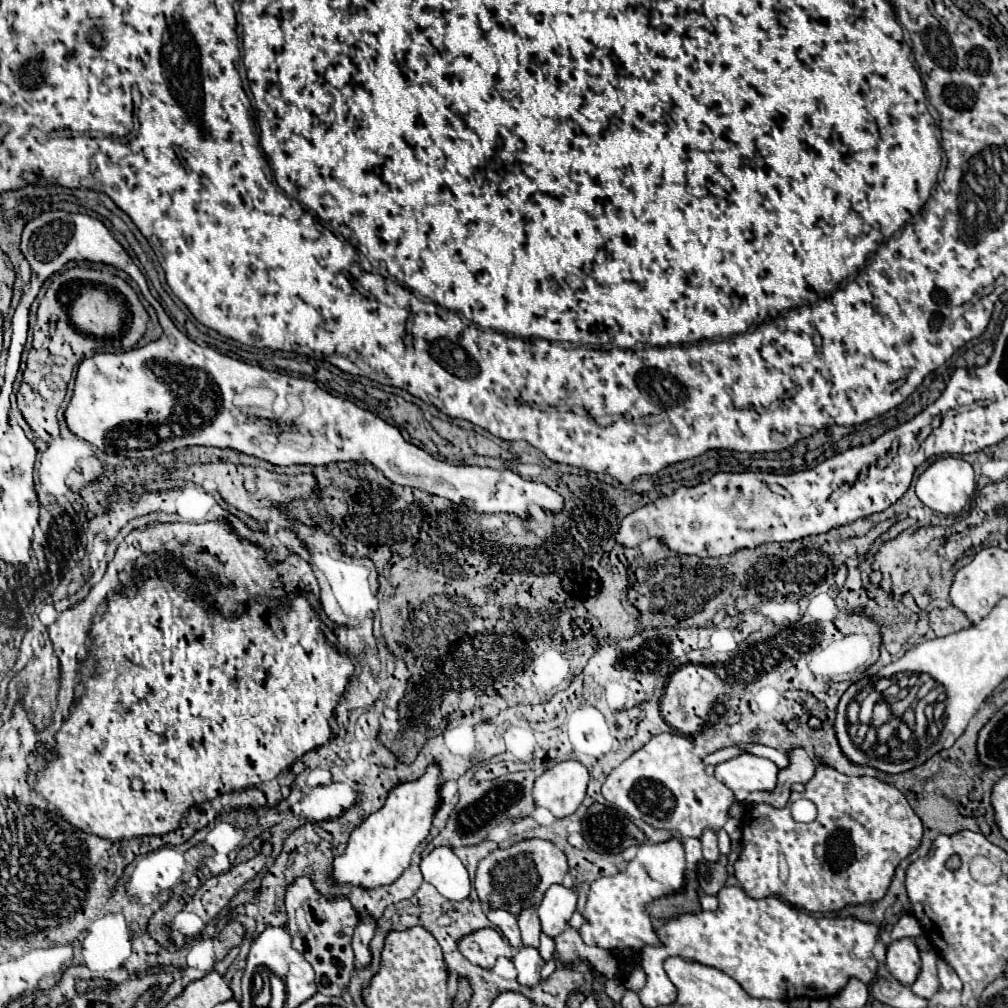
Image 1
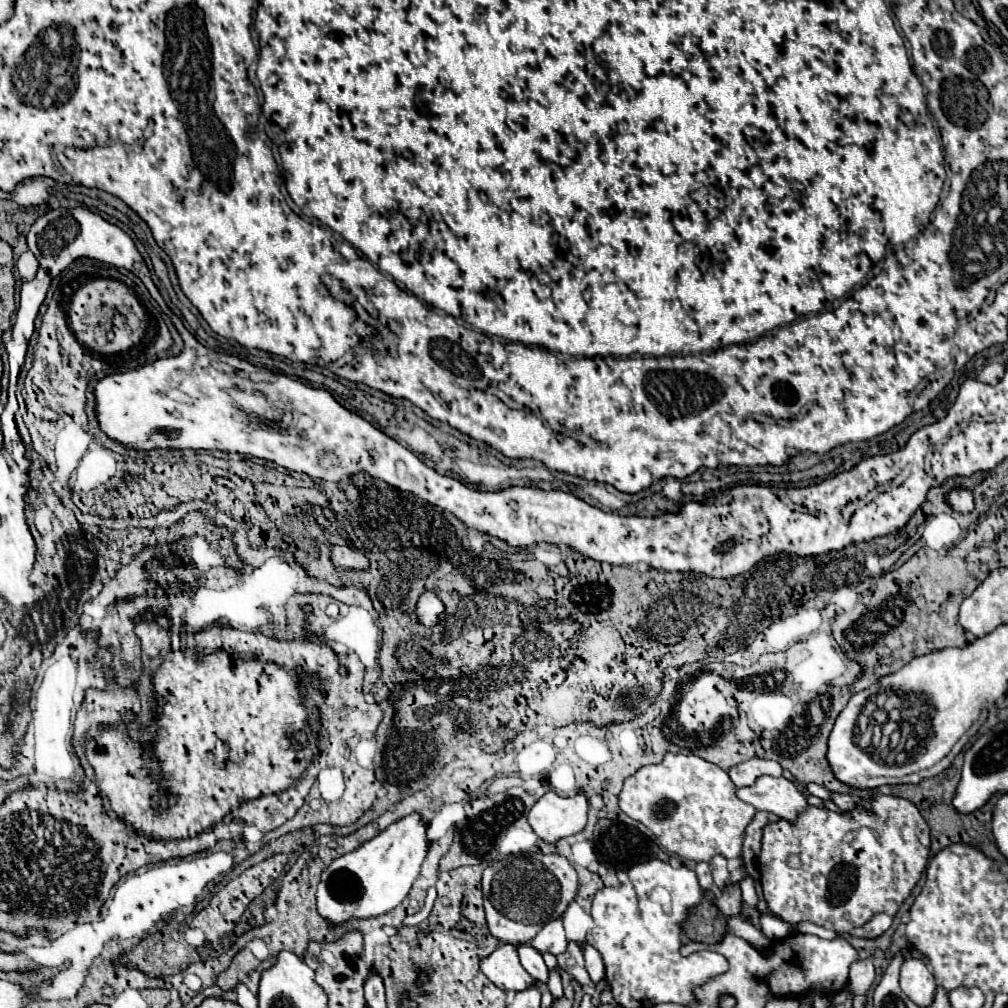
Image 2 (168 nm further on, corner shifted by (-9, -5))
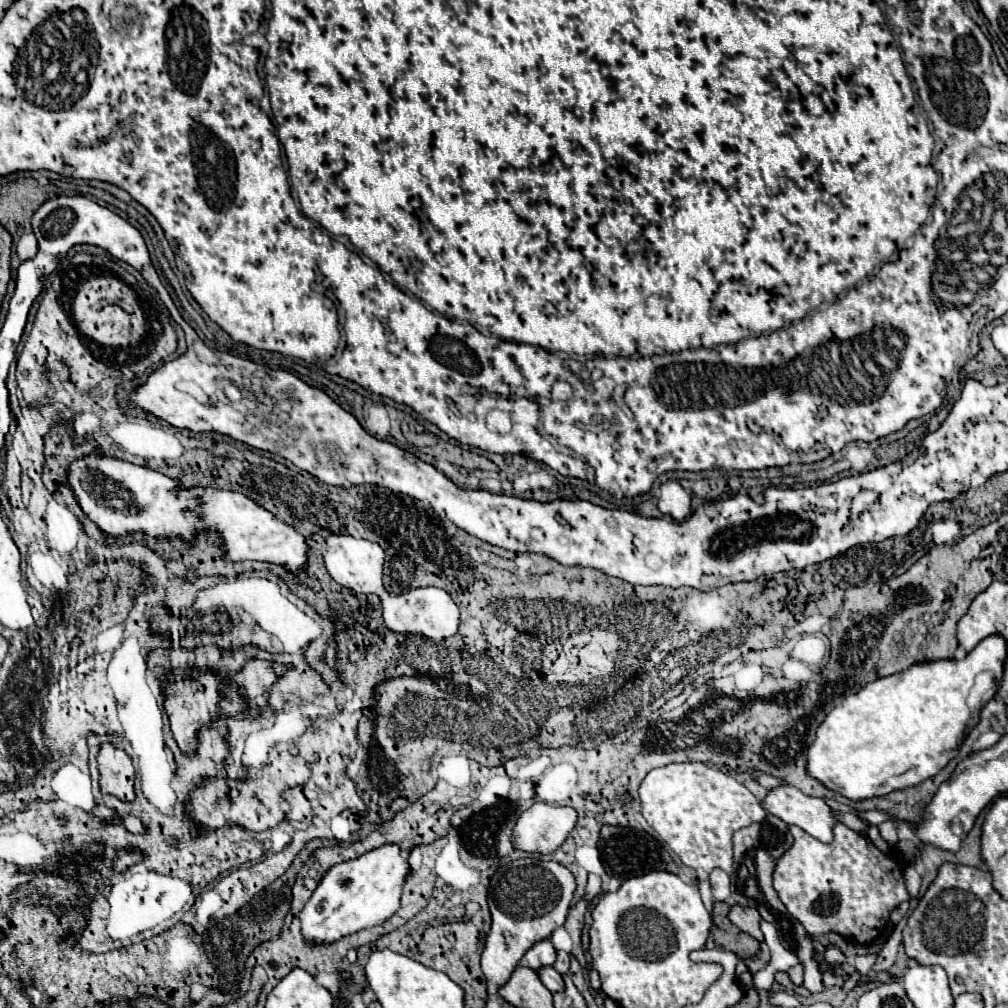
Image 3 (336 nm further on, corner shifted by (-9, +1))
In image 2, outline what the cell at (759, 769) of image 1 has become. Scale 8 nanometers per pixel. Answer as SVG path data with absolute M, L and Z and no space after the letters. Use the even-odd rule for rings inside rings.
M761 776L753 786L737 788L737 798L755 806L755 810L775 814L781 820L787 820L789 824L795 824L797 816L809 806L805 796L801 796L801 792L797 790L797 786L783 776Z

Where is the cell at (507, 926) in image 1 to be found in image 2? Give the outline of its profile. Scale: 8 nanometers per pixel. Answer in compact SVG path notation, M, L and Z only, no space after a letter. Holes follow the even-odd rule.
M521 946L521 950L517 950L517 952L519 952L523 968L531 974L531 978L537 980L537 982L547 984L549 970L547 970L541 954L537 954L537 950L533 950L533 946Z

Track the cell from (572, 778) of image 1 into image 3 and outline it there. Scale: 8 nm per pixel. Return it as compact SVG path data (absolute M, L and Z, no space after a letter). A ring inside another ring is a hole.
M535 802L515 824L515 844L525 852L549 854L565 842L575 824L575 808Z

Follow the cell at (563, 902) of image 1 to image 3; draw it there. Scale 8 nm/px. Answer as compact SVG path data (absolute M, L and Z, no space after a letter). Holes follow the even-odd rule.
M549 938L533 944L533 948L529 948L529 952L525 954L527 966L533 970L537 970L539 966L551 966L555 962L555 958L557 958L557 952Z

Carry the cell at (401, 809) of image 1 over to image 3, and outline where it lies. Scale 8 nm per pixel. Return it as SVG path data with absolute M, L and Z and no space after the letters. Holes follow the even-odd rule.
M381 844L381 848L373 848L355 860L335 864L325 872L299 914L305 938L333 942L341 936L385 922L399 910L399 898L409 872L409 856L401 852L399 844Z

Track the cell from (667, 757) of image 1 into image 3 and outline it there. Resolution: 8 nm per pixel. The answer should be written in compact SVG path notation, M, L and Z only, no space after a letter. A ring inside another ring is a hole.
M685 762L685 764L667 764L661 768L653 768L639 786L639 798L641 798L641 814L647 820L647 824L669 844L669 848L681 858L685 866L701 868L707 874L713 868L723 868L725 872L731 872L733 866L733 834L749 826L753 822L761 822L767 812L761 808L759 800L737 780L727 780L727 774L721 770L715 770L703 762Z

